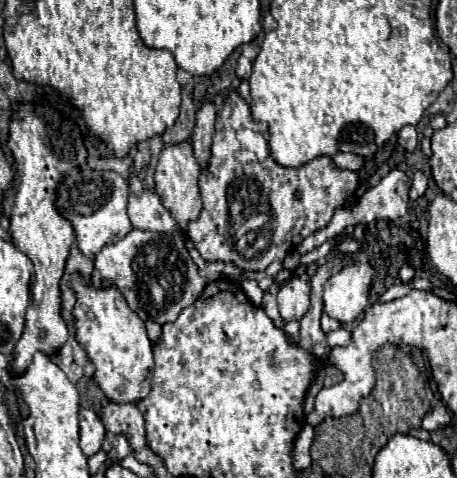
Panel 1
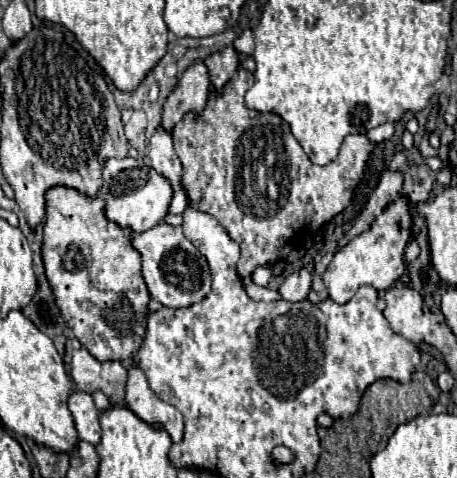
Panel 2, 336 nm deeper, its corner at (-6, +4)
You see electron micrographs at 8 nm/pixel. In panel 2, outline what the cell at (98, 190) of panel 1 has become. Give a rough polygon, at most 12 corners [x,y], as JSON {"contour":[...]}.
{"contour":[[108,158],[106,216],[134,234],[168,214],[172,184],[136,158]]}

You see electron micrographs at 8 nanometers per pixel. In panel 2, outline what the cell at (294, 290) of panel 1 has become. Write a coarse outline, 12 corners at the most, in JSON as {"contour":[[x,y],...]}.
{"contour":[[306,268],[292,272],[278,288],[290,302],[306,300],[312,276]]}

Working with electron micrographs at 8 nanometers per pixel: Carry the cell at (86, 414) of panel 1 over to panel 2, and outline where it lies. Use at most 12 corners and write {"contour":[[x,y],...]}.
{"contour":[[72,392],[78,438],[98,444],[102,430],[92,396]]}

